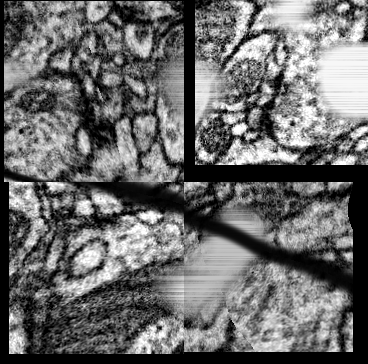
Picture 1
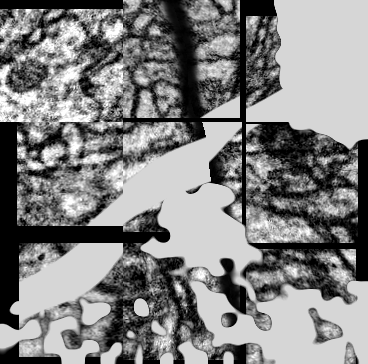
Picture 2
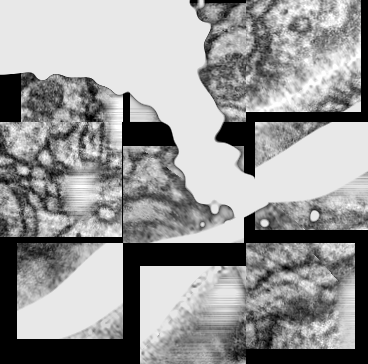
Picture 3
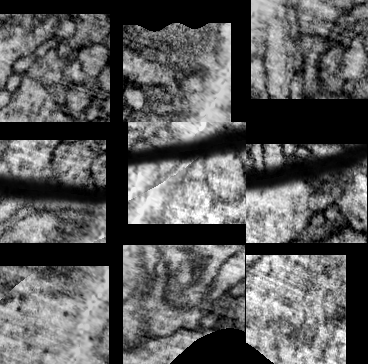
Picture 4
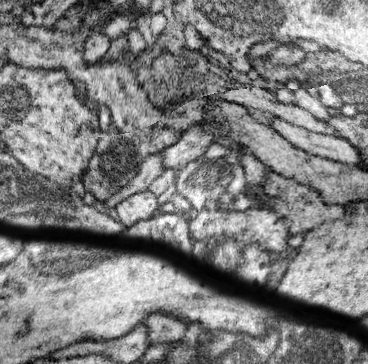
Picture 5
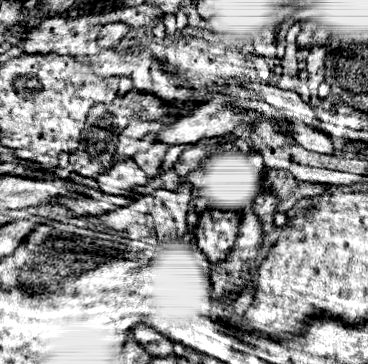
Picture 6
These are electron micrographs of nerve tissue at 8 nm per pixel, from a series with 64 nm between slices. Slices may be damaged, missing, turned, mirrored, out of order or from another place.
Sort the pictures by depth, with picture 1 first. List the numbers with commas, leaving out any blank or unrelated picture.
1, 3, 2, 4, 6, 5

